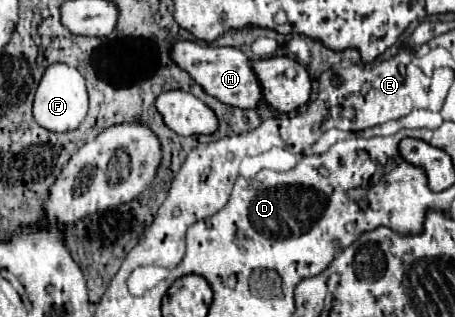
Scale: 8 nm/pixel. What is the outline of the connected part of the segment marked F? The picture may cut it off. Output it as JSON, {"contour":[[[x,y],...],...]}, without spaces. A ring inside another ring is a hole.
{"contour":[[[51,64],[45,70],[39,88],[35,92],[35,100],[33,100],[35,122],[51,132],[71,132],[79,128],[83,118],[87,116],[87,106],[89,106],[89,98],[87,98],[85,78],[81,76],[81,72],[67,64]]]}

